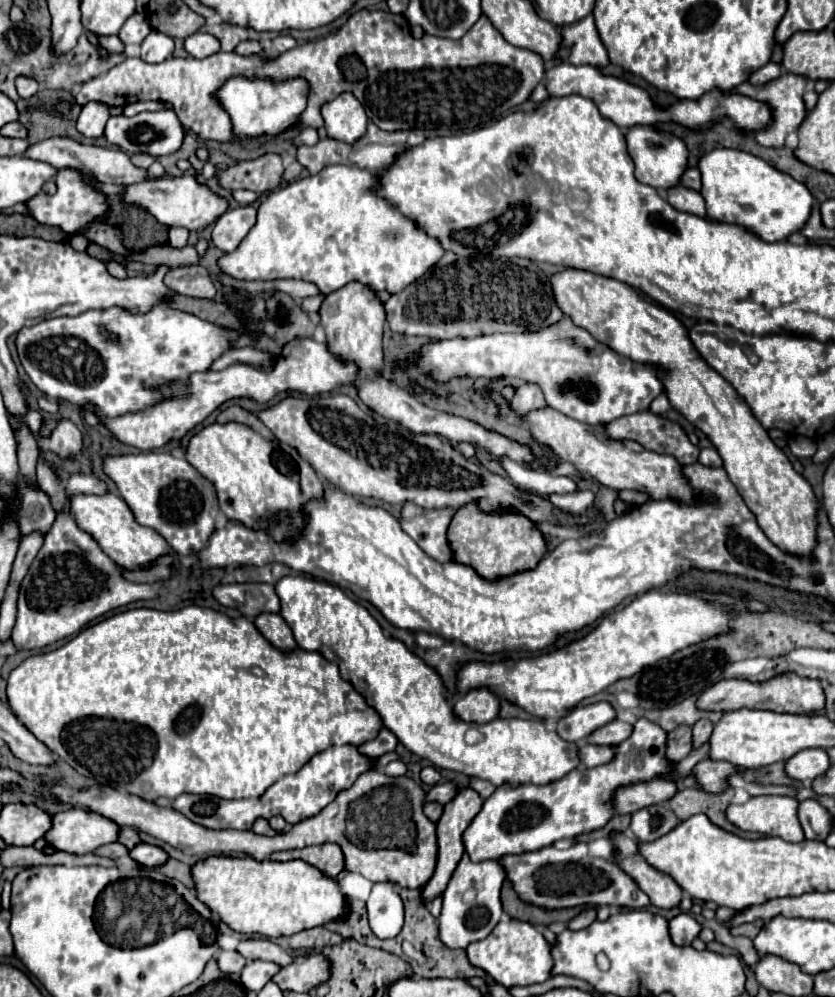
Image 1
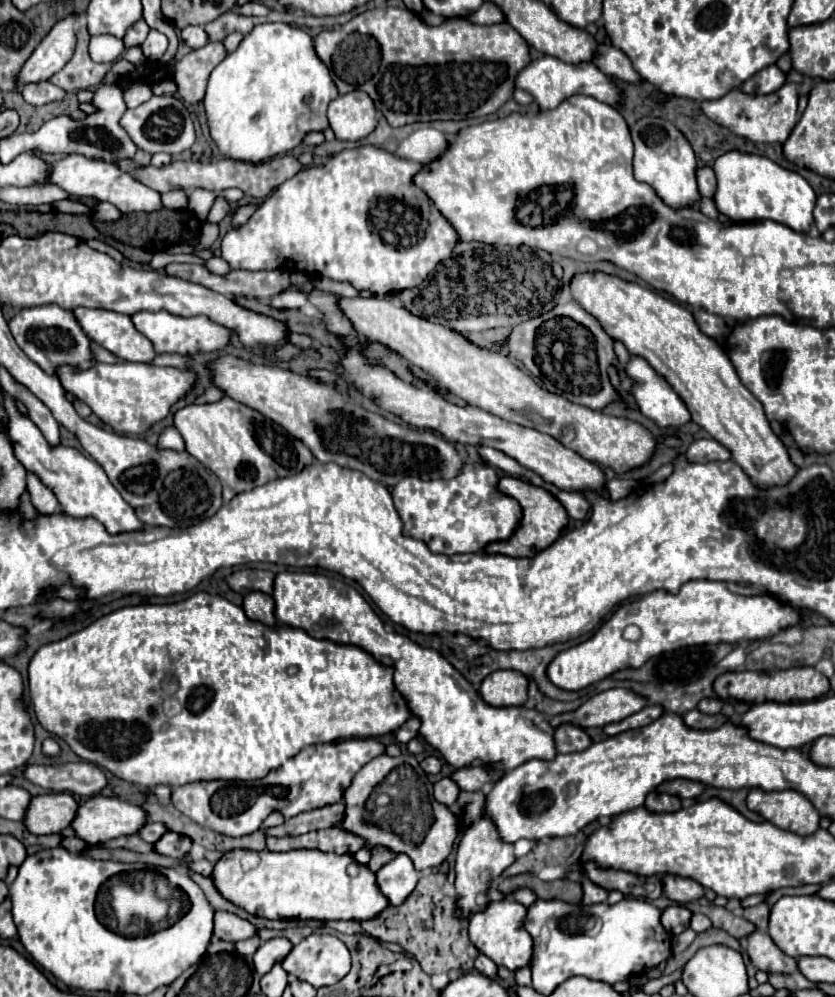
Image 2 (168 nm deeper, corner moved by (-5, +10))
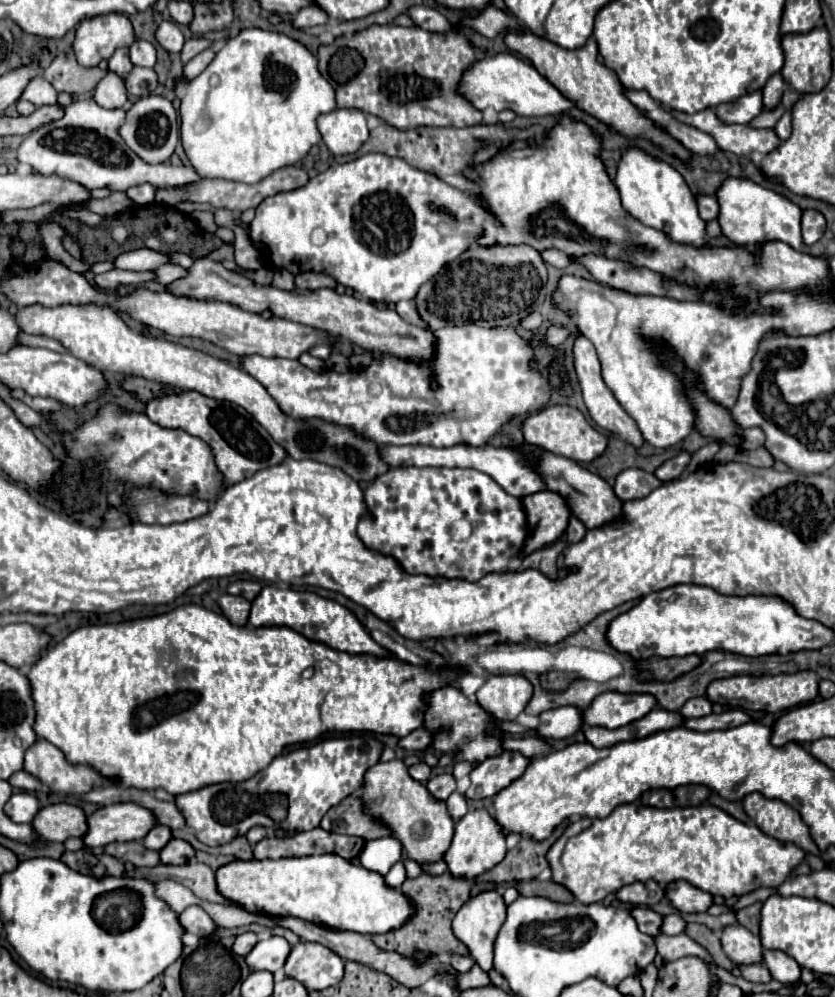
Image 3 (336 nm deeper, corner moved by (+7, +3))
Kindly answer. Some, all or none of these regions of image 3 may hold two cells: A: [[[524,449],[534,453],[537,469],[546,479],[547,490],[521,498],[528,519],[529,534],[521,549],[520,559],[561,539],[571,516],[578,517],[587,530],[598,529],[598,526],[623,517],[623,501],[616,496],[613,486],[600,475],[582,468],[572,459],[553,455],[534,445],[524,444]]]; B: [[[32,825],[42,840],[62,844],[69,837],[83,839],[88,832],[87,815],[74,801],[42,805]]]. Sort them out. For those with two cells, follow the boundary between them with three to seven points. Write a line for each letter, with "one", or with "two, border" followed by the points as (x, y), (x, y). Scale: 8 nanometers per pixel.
A: two, border (547, 490), (558, 492), (566, 500), (573, 515)
B: one

